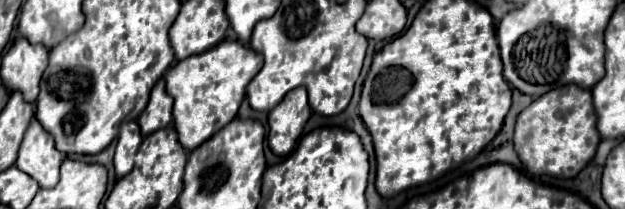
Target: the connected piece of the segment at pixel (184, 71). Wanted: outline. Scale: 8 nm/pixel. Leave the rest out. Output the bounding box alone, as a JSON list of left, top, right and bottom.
[165,40,263,150]

